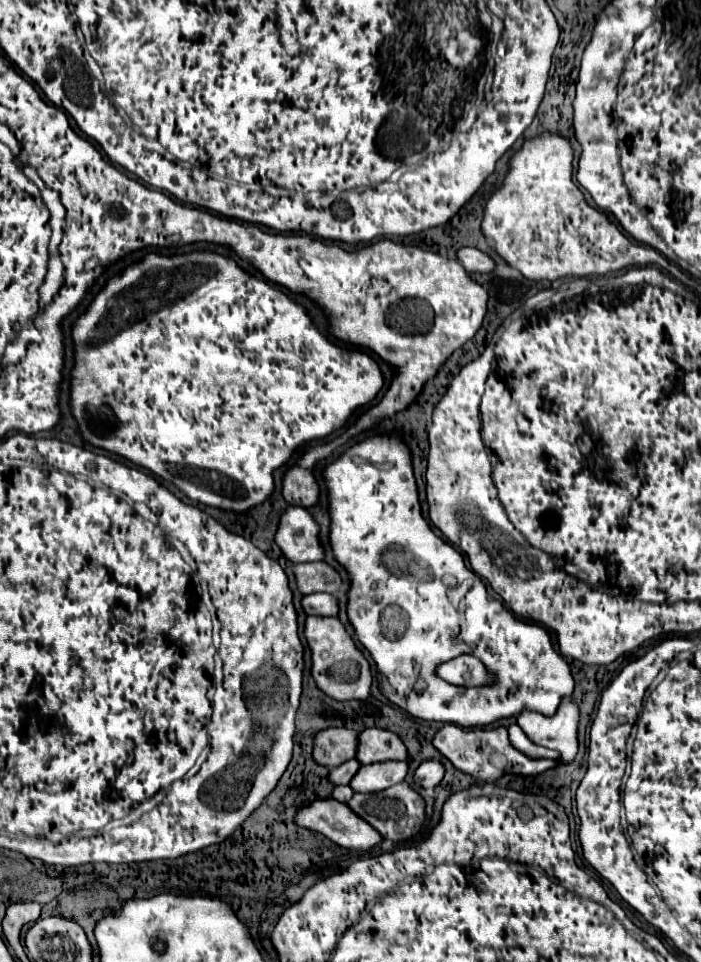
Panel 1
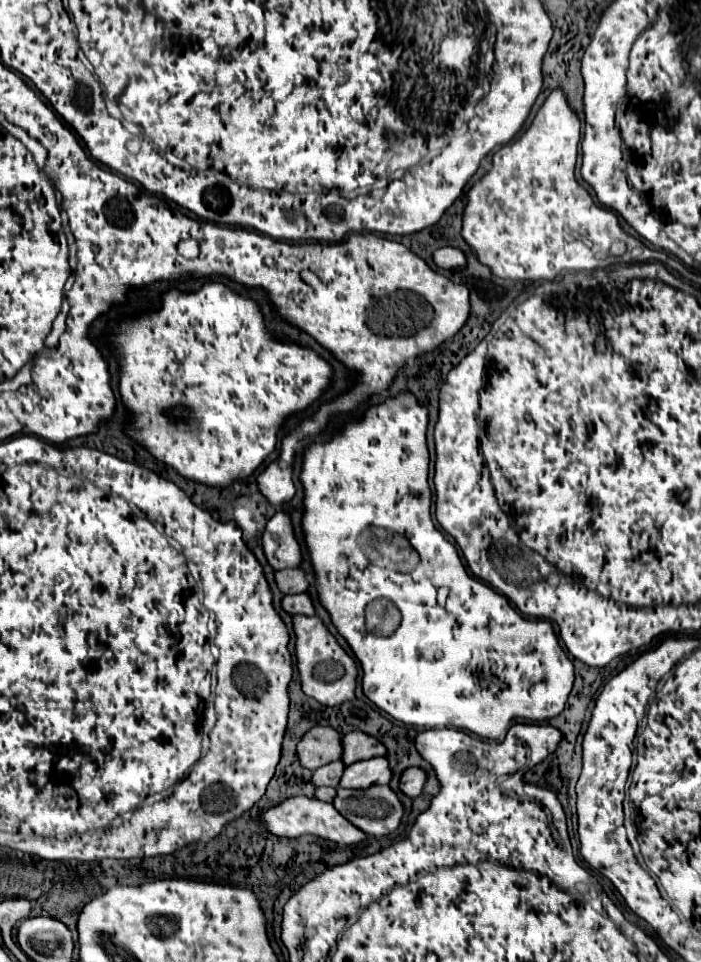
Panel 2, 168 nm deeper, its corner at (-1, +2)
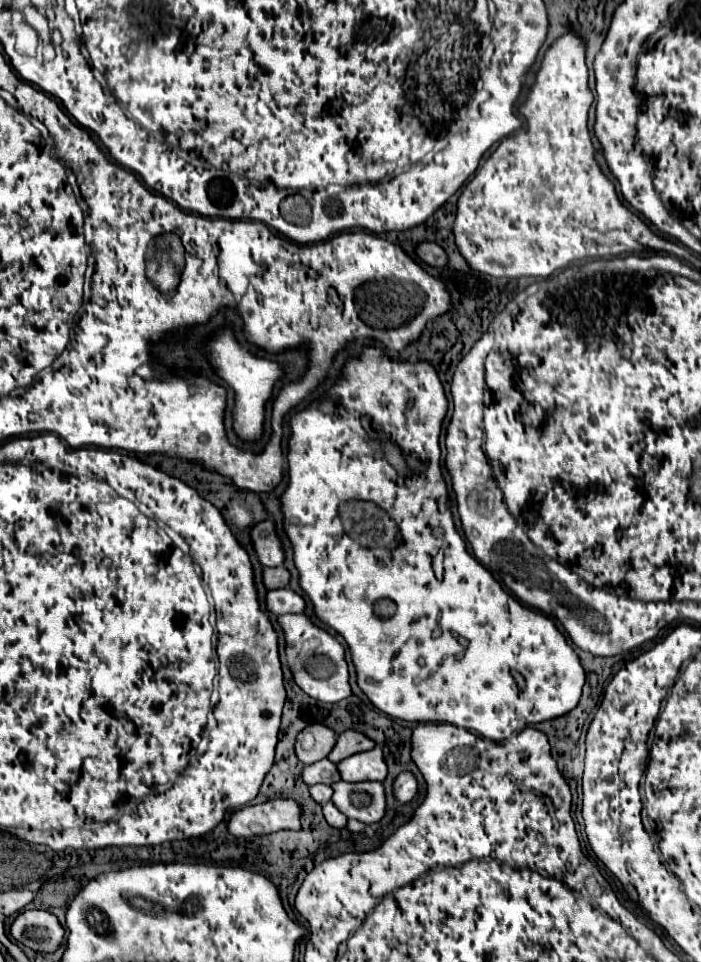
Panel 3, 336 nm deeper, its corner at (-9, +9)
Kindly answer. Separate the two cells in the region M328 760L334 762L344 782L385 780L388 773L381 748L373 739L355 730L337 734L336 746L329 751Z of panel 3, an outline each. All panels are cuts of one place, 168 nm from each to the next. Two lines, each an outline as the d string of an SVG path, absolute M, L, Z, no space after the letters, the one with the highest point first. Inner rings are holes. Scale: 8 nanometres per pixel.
M350 729L345 730L345 732L337 734L336 746L333 746L333 751L329 751L328 760L336 765L353 754L372 750L375 746L373 739L366 734Z
M375 746L372 750L358 752L336 764L340 780L344 782L364 782L385 780L388 773L381 748Z

